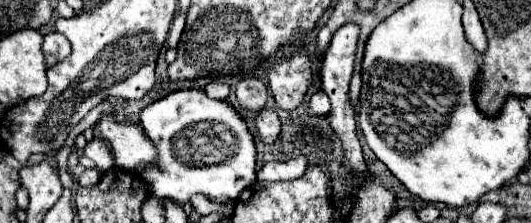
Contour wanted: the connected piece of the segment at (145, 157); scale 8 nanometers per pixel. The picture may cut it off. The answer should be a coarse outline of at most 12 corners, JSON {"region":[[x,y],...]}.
{"region":[[113,114],[97,120],[97,134],[113,146],[115,166],[131,172],[155,160],[139,126]]}

